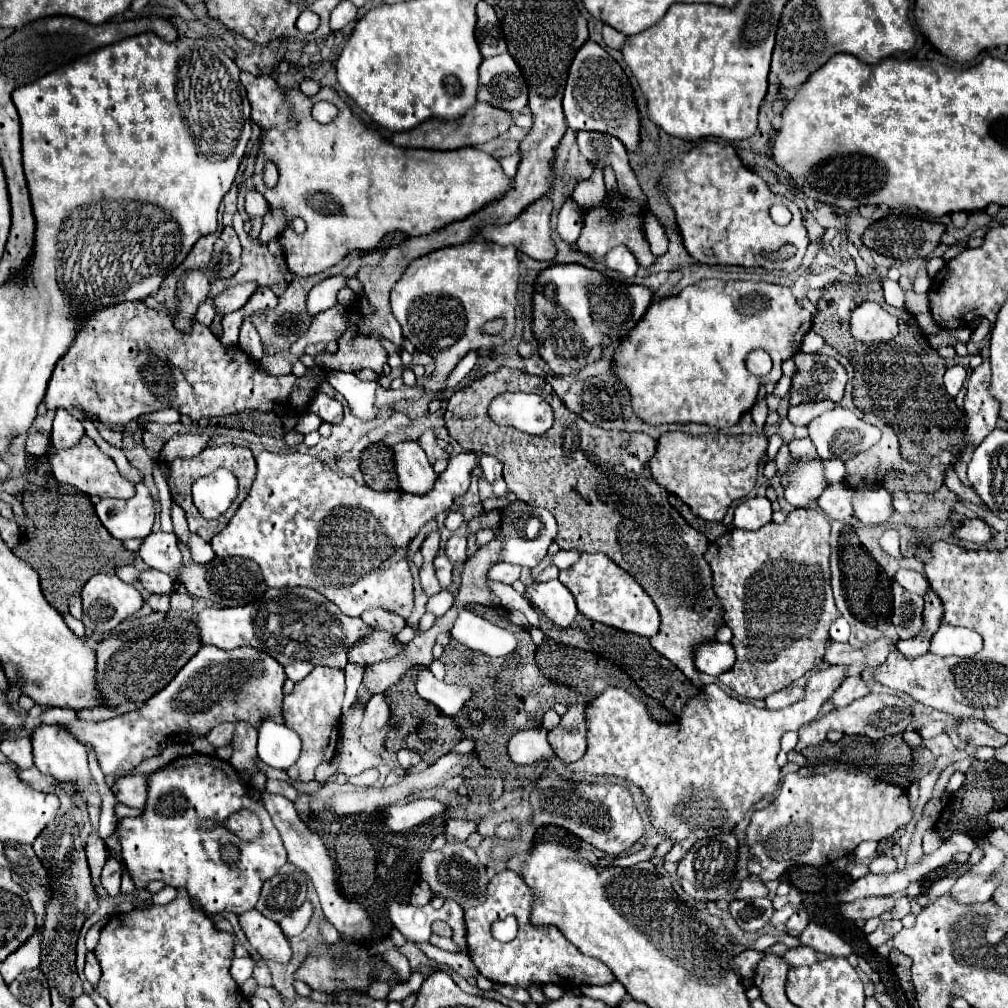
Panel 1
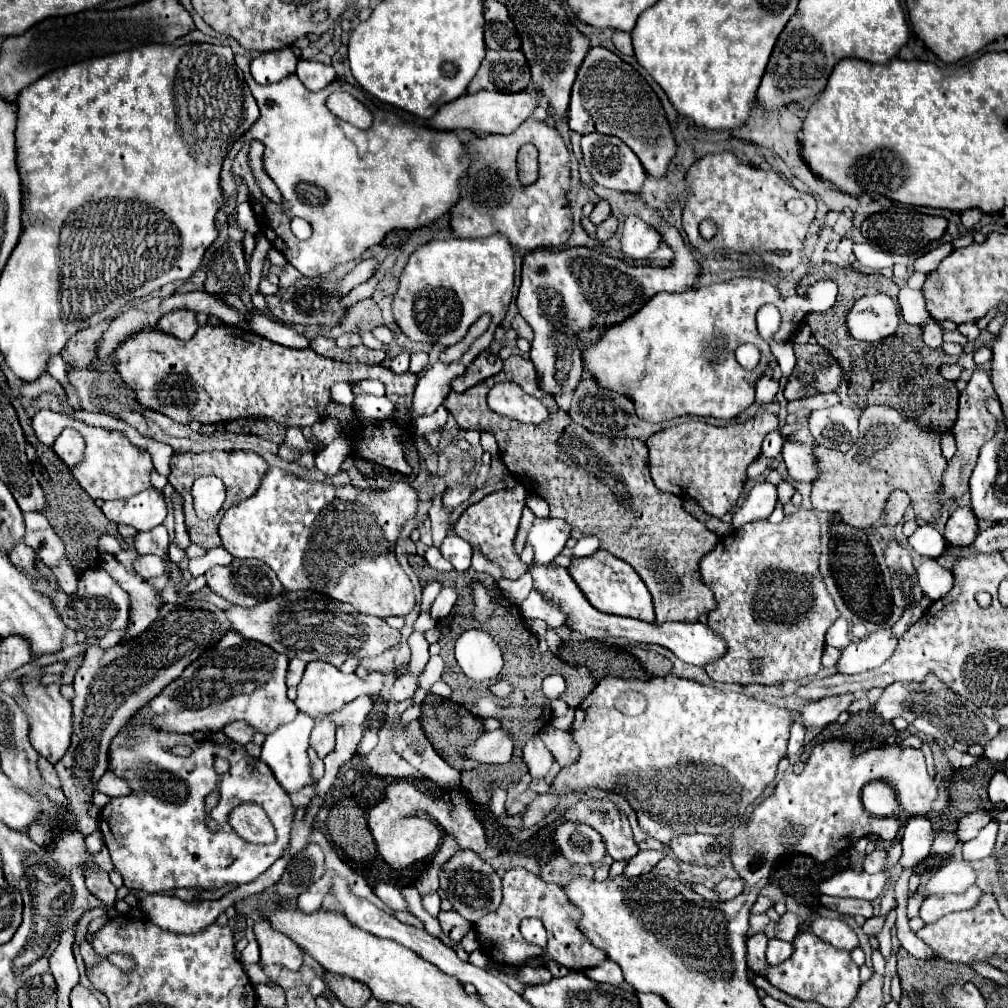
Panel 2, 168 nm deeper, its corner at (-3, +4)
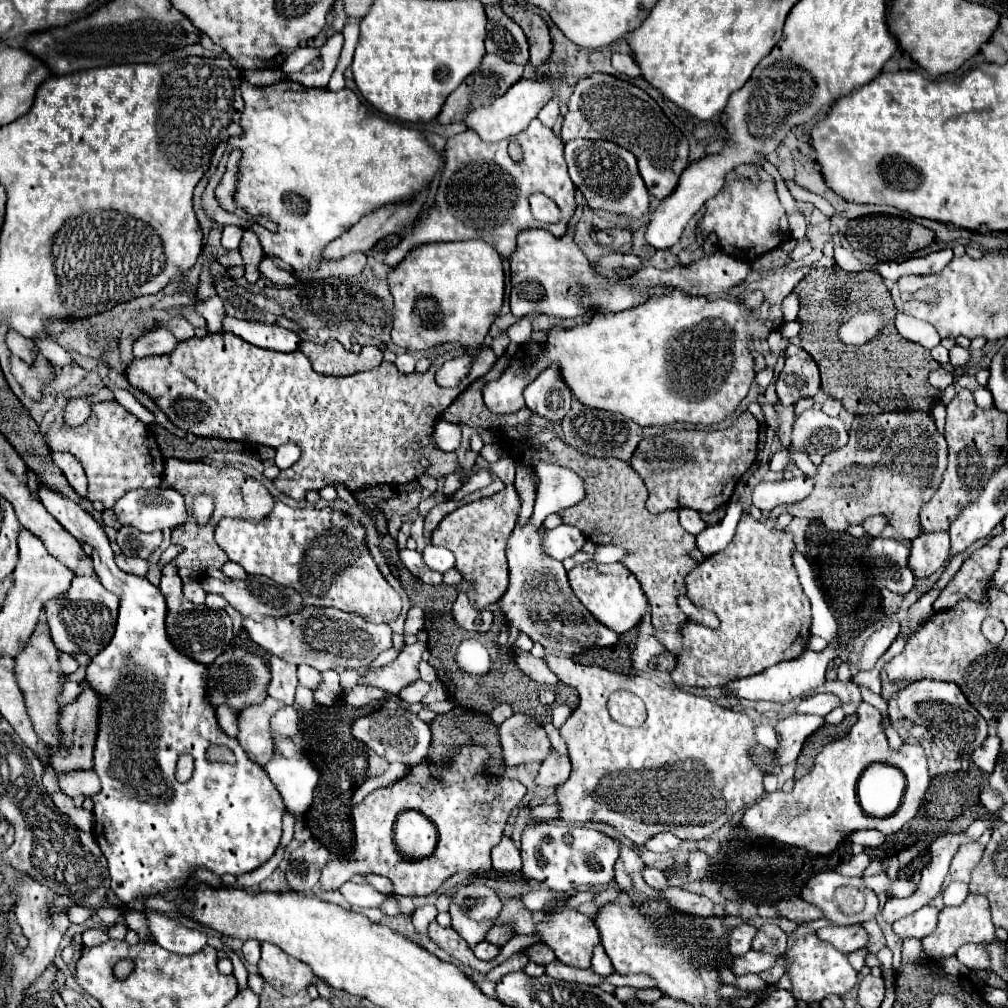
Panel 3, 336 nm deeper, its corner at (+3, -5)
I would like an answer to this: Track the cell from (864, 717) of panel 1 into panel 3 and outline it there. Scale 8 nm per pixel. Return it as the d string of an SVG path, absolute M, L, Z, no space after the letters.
M920 679L910 683L898 695L898 709L904 719L912 719L916 725L924 725L930 731L940 731L940 741L948 749L958 751L962 757L972 755L972 751L978 749L988 735L986 719L970 705L960 687L952 681Z

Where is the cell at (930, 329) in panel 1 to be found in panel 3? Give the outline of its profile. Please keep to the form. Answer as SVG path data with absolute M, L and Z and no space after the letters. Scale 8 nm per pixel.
M954 345L952 349L950 349L950 363L954 365L954 367L964 367L965 364L968 363L970 359L970 352L968 349L964 347L958 347L958 345Z

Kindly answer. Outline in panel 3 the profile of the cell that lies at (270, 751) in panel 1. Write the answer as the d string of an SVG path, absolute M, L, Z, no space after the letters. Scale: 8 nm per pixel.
M270 759L264 767L270 781L280 791L290 813L306 813L314 799L318 773L308 759Z

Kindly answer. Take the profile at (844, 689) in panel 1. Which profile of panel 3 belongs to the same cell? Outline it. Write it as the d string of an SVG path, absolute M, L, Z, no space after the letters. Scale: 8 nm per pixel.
M794 715L780 719L774 725L774 731L778 735L778 747L774 749L778 765L784 767L796 761L806 737L812 735L820 725L824 725L824 717L818 715Z

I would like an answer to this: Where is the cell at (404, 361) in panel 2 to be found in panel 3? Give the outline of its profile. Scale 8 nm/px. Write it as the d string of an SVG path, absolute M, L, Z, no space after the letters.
M400 353L394 363L400 373L412 373L416 369L416 357L412 353Z

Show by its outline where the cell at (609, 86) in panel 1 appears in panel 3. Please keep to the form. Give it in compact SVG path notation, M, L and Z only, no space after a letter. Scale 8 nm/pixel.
M594 73L582 79L568 103L562 125L562 141L572 139L608 139L630 149L638 159L638 169L652 197L658 201L674 193L682 171L688 165L688 141L684 133L670 123L658 103L642 89L606 73Z

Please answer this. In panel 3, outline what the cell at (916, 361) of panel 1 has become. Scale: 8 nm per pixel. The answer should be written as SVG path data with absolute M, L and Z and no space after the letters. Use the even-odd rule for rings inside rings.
M822 267L812 269L800 283L800 311L798 321L802 325L800 331L800 345L804 351L812 355L820 369L822 377L822 391L842 401L844 409L862 415L862 413L884 413L884 411L906 411L906 409L932 409L932 403L936 397L940 397L940 391L934 389L928 383L928 373L938 369L940 363L932 359L930 351L922 345L916 345L908 339L904 339L894 325L896 317L896 305L886 289L882 277L874 271L860 271L860 273L848 273L834 267ZM866 297L872 297L872 309L880 309L886 315L886 325L878 337L874 337L864 347L858 347L858 351L848 353L850 347L846 347L838 339L838 327L840 321L848 321L854 313L860 313L868 307Z

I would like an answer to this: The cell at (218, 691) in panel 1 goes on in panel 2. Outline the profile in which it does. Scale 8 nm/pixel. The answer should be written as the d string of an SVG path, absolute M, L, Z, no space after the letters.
M228 632L224 640L196 658L154 700L146 702L136 712L136 718L140 718L142 726L172 734L216 732L234 720L244 720L256 732L268 734L280 724L292 722L298 714L294 702L286 696L286 668L286 656L272 652L266 644L242 640L242 636Z

